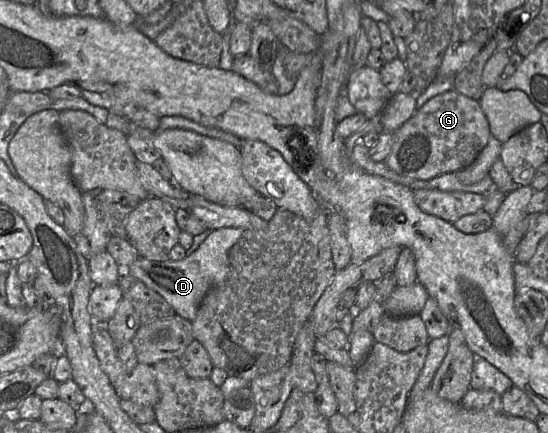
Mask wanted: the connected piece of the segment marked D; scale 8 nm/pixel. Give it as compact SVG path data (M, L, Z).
M232 227L211 230L200 247L183 260L157 262L139 257L124 270L124 273L142 281L160 294L174 308L177 315L192 322L207 292L228 276L229 251L239 241L244 231L242 228Z

